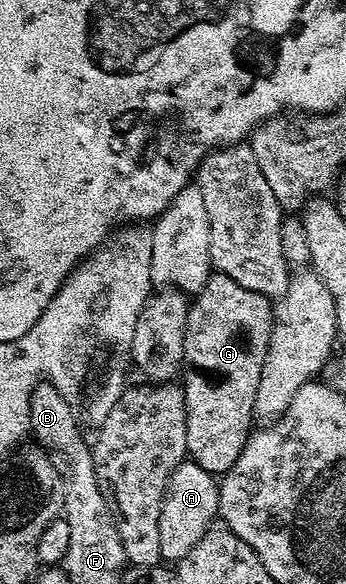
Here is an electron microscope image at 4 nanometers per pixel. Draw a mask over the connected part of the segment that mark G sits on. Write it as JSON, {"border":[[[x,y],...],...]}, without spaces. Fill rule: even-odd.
{"border":[[[218,271],[212,272],[206,283],[203,284],[203,289],[199,293],[194,294],[193,300],[190,302],[187,311],[187,322],[183,328],[183,365],[185,368],[181,373],[183,398],[185,399],[185,411],[187,412],[185,443],[187,444],[187,457],[212,475],[222,475],[230,471],[233,463],[237,463],[237,459],[245,447],[248,436],[252,432],[253,424],[251,425],[251,421],[254,422],[256,420],[255,400],[257,399],[257,383],[261,383],[261,367],[265,363],[265,355],[269,351],[269,335],[271,334],[272,320],[272,298],[261,295],[257,291],[249,291],[249,287],[241,287],[241,283],[229,279],[225,274]]]}

